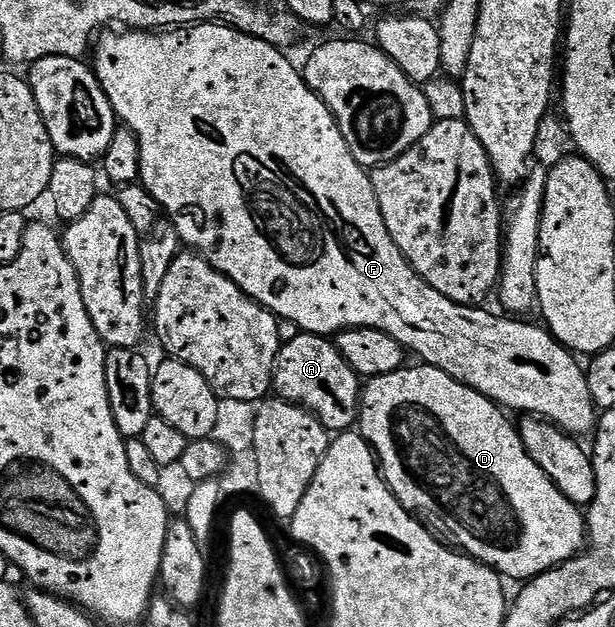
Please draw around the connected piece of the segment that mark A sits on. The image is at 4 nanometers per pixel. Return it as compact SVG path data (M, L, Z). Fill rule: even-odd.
M301 332L298 339L283 344L274 361L272 389L281 400L314 414L328 431L350 431L355 428L363 386L358 373L344 363L344 355L340 355L329 336Z

